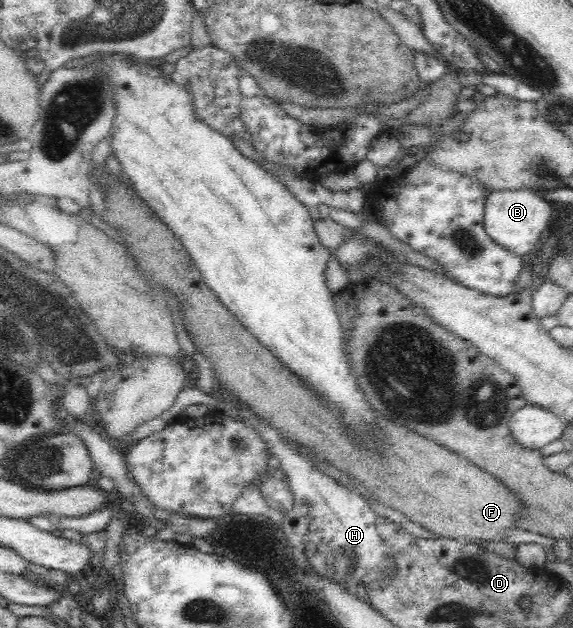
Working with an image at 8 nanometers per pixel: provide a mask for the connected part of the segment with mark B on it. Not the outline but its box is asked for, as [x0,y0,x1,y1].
[483,190,554,259]

